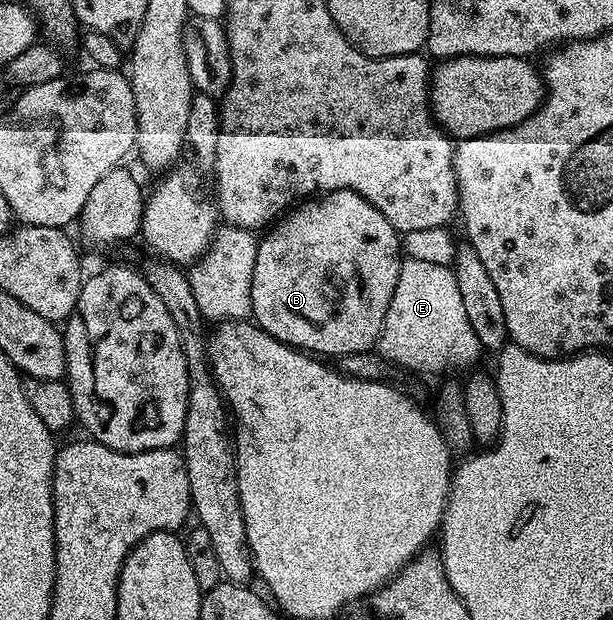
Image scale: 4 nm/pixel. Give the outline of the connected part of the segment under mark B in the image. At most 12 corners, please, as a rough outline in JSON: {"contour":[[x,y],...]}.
{"contour":[[353,190],[259,241],[252,318],[318,355],[378,344],[401,237]]}

